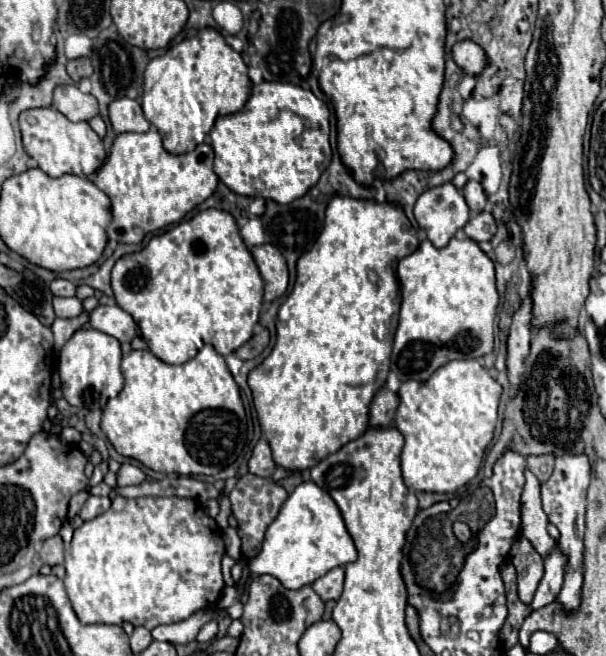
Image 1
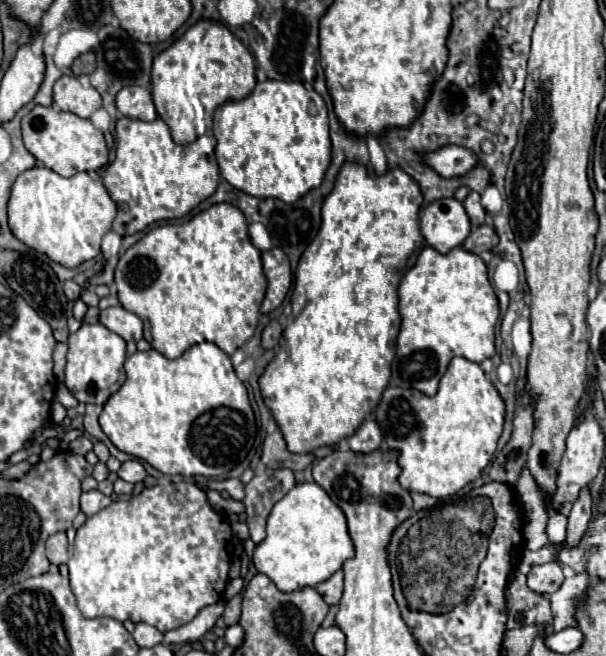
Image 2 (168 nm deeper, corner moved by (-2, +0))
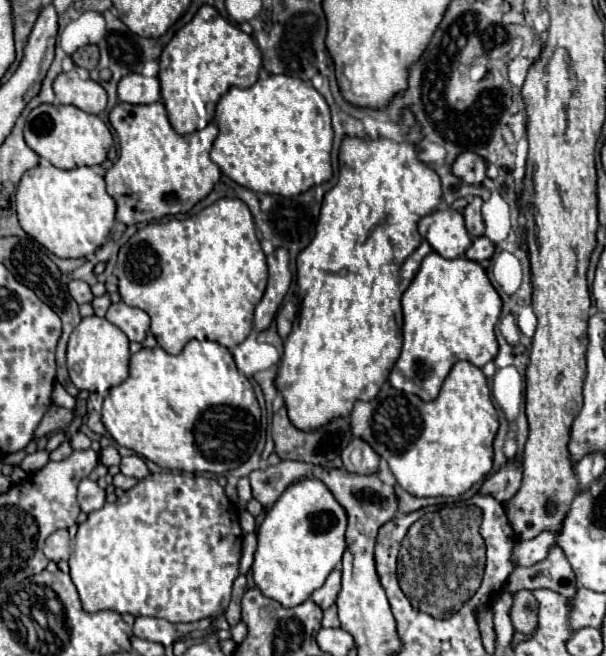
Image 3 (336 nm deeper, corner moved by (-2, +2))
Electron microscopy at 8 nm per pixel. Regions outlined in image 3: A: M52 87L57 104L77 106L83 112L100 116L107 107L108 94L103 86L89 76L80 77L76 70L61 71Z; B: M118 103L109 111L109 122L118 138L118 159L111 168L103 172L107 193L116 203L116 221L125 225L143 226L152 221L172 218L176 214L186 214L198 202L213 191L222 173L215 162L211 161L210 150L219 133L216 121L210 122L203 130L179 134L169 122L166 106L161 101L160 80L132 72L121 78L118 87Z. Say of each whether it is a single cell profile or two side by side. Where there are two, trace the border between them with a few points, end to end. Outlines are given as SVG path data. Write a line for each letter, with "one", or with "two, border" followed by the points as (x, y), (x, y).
A: one
B: two, border (160, 100), (152, 103), (118, 101)

